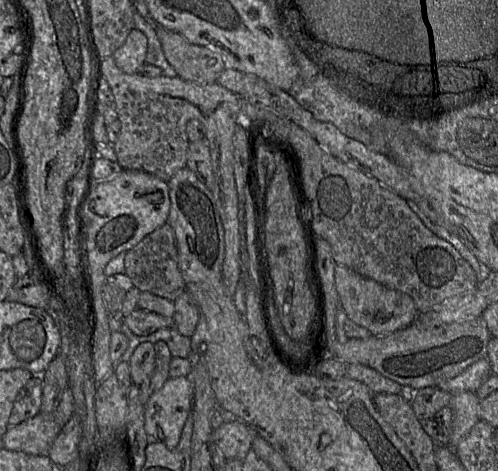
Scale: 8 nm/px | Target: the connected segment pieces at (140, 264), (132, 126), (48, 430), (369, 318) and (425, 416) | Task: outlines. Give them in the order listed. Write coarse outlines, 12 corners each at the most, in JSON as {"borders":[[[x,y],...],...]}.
{"borders":[[[168,223],[128,250],[134,287],[174,301],[187,291]],[[102,58],[123,169],[186,166],[207,133],[224,227],[222,277],[240,280],[233,137],[241,99],[217,82],[127,74]],[[39,412],[9,427],[3,448],[46,454],[61,429]],[[335,267],[345,313],[371,335],[411,325],[419,311],[402,292]],[[403,387],[422,428],[455,449],[480,420],[475,392]]]}

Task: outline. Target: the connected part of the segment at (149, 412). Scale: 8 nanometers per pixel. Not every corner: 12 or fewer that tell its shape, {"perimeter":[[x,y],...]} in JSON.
{"perimeter":[[187,376],[168,378],[145,403],[149,442],[174,448],[193,405]]}

